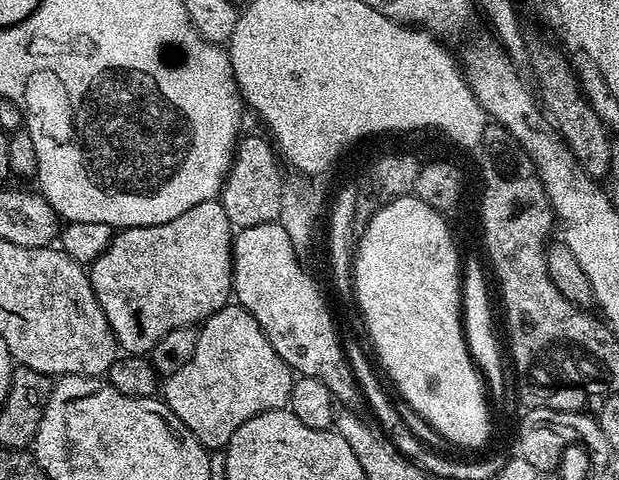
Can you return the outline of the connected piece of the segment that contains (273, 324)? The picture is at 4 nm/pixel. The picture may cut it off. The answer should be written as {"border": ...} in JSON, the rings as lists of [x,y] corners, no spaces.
{"border":[[[278,221],[260,223],[256,227],[238,229],[233,234],[232,244],[234,246],[234,283],[232,286],[232,297],[243,309],[249,311],[260,323],[268,343],[288,363],[288,367],[293,369],[295,374],[320,379],[320,383],[325,383],[328,391],[332,391],[335,402],[344,404],[346,407],[354,407],[360,401],[360,390],[358,380],[354,377],[353,371],[346,359],[345,351],[342,348],[339,330],[334,330],[334,317],[330,314],[330,309],[326,306],[326,301],[322,298],[322,293],[318,290],[318,285],[306,274],[304,266],[298,262],[300,253],[294,249],[288,233]]]}

